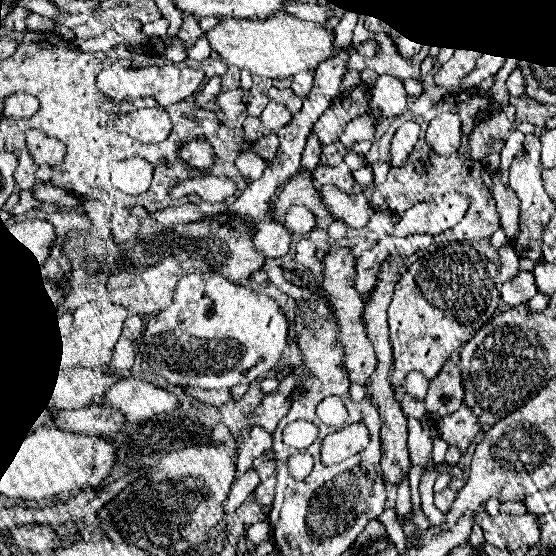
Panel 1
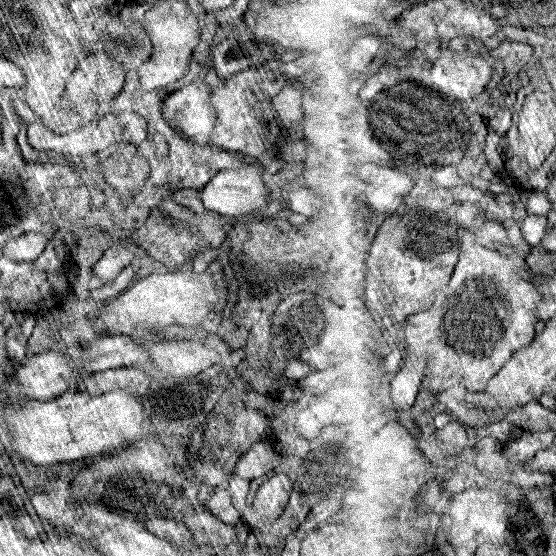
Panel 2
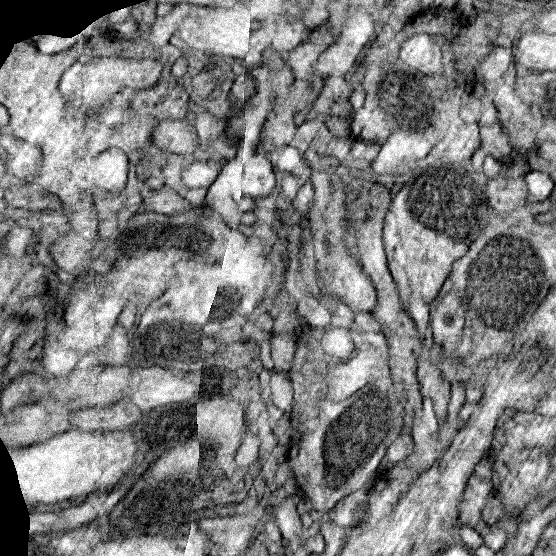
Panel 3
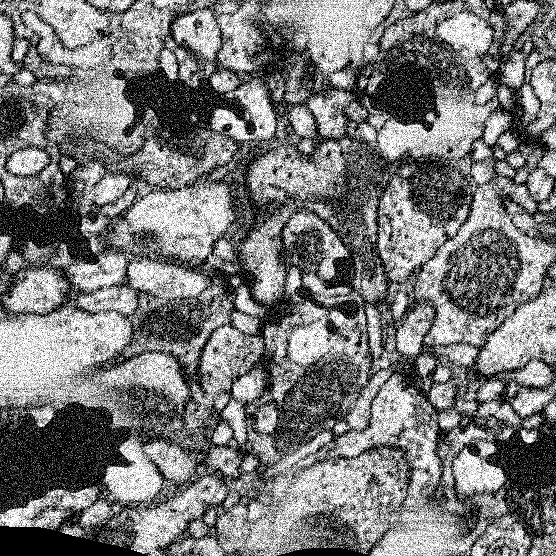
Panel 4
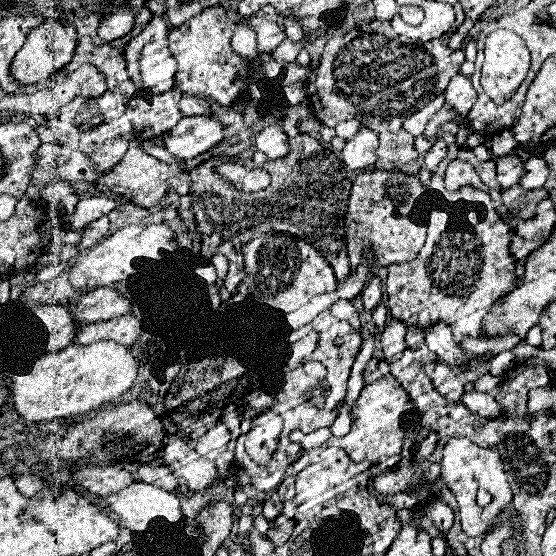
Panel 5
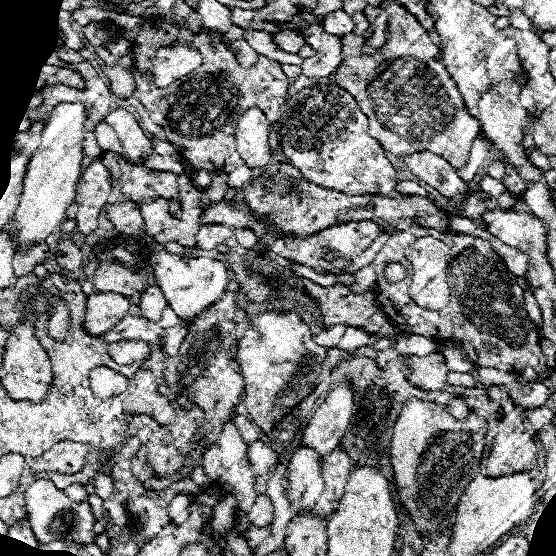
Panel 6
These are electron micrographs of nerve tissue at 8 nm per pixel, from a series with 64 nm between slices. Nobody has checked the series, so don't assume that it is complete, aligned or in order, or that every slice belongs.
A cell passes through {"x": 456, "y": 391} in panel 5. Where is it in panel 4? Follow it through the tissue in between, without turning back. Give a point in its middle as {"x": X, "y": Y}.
{"x": 444, "y": 397}

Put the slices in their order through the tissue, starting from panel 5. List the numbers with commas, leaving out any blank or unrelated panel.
5, 2, 4, 6, 3, 1

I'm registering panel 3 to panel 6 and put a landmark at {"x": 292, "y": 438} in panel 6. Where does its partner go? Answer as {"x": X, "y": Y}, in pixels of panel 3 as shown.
{"x": 141, "y": 357}

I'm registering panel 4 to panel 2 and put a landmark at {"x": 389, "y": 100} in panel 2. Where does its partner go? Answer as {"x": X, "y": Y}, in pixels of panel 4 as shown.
{"x": 404, "y": 52}

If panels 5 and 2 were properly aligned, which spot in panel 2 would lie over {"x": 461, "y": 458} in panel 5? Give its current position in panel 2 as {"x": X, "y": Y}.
{"x": 463, "y": 512}

